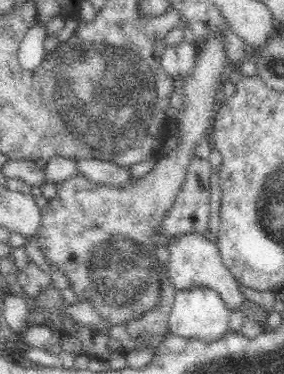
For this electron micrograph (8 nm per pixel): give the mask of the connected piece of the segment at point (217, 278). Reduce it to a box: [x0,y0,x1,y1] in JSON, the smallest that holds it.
[166,233,268,330]

